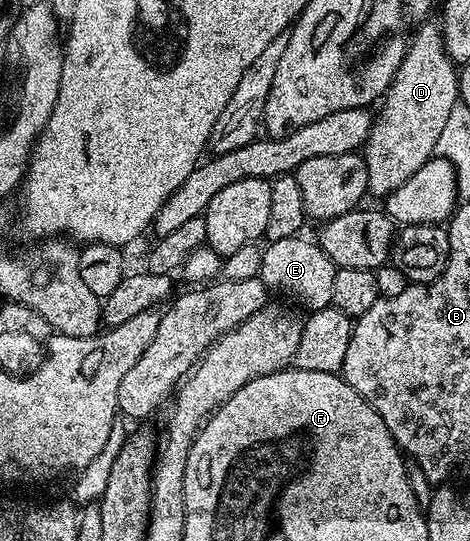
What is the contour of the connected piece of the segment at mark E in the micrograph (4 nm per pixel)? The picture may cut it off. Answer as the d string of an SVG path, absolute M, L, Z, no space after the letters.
M294 237L269 243L261 255L259 278L270 292L278 291L279 294L286 295L291 302L306 307L306 312L322 311L333 302L338 268L329 260L327 253L321 251L316 242L309 240L308 243L301 238Z

